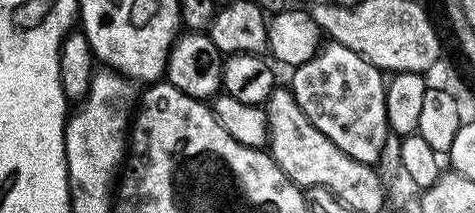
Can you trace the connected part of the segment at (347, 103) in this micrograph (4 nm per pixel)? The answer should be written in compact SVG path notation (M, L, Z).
M335 41L324 43L315 56L292 71L289 87L295 101L313 126L345 154L359 162L376 165L390 139L385 110L386 79L364 56Z

